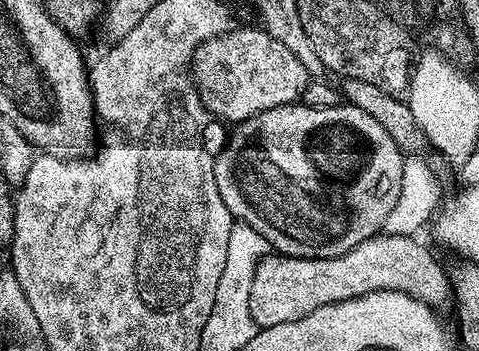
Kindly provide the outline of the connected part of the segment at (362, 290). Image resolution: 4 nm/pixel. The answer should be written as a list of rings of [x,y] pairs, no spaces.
[[[379,234],[360,242],[348,254],[313,260],[267,254],[256,266],[250,313],[258,328],[280,326],[312,314],[325,304],[339,304],[370,292],[403,292],[420,302],[439,306],[452,296],[452,280],[442,264],[414,236]]]

